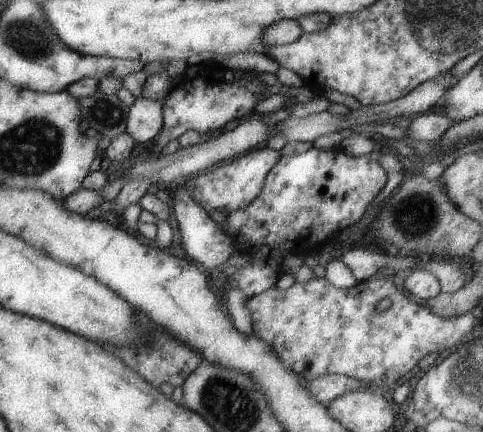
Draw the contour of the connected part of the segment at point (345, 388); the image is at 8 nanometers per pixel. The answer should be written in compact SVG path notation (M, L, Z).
M324 374L324 376L314 378L307 382L306 386L308 386L310 394L325 407L329 407L332 400L336 400L348 392L371 388L368 382L360 382L358 378L335 374Z

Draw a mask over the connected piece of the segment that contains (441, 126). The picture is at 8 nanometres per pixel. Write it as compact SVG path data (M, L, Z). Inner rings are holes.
M430 110L427 113L416 116L410 126L408 126L407 135L412 140L418 140L418 142L436 142L440 140L448 128L456 124L452 118L444 115L443 112L437 110Z

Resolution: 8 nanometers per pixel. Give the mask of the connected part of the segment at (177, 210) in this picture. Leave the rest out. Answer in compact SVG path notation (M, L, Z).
M179 187L174 202L174 216L183 238L183 245L191 260L198 262L204 268L216 268L216 266L227 265L230 256L236 252L232 238L219 227L203 206L200 206L186 188Z

